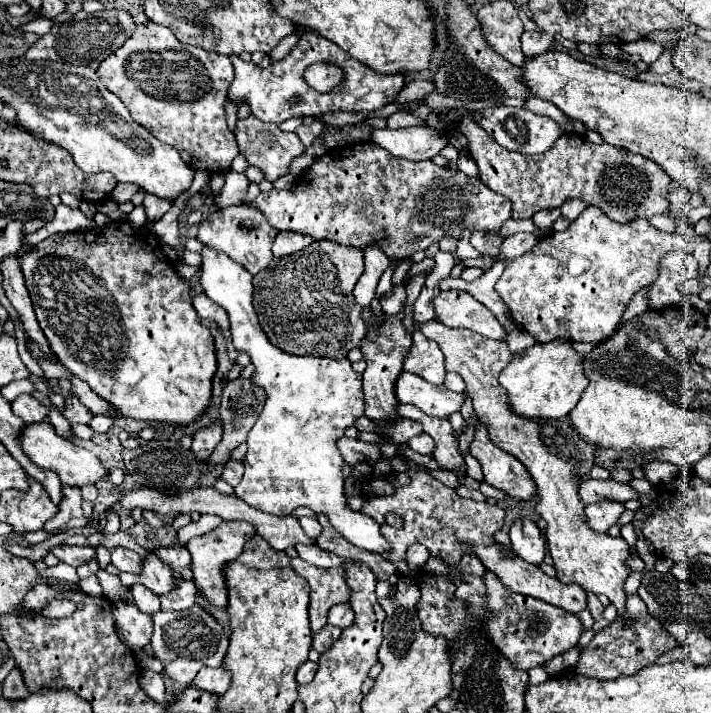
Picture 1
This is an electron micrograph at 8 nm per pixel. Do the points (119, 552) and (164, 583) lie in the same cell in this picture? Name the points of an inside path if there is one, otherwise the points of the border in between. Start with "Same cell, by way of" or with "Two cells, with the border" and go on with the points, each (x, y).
Two cells, with the border (119, 572), (131, 573), (132, 575), (140, 575), (143, 569), (143, 562)

